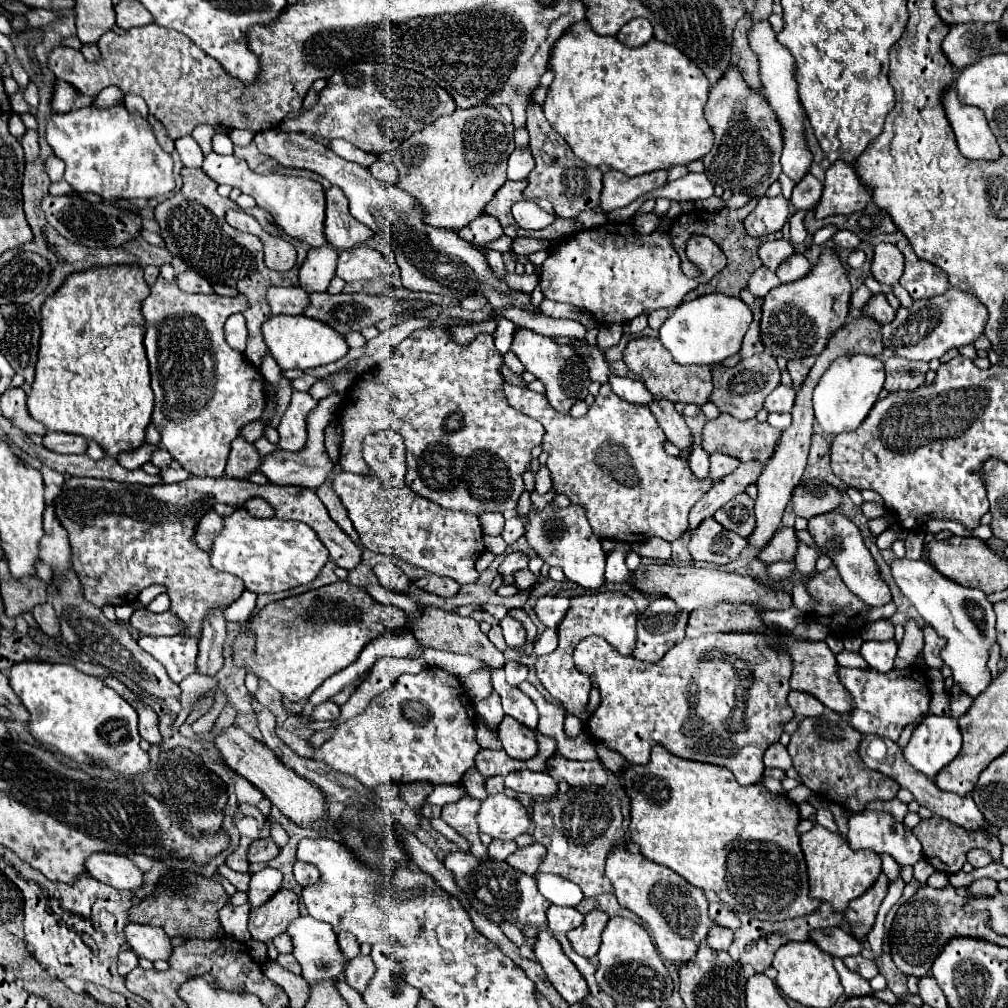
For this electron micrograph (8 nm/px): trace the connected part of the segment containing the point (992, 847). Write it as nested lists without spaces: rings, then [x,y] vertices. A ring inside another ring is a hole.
[[[932,817],[932,819],[922,819],[912,833],[918,837],[918,841],[922,843],[922,851],[924,857],[930,861],[930,865],[938,871],[944,871],[948,875],[958,873],[966,861],[966,853],[970,849],[986,849],[990,851],[994,861],[1000,861],[1000,841],[992,831],[966,831],[942,817]]]

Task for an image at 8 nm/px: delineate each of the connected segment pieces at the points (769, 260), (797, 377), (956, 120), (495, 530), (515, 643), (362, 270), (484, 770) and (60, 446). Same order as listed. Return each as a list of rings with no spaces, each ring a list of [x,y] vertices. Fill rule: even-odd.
[[[778,239],[778,241],[766,241],[760,245],[758,249],[758,255],[762,259],[762,265],[766,265],[768,269],[776,271],[778,265],[788,259],[790,255],[794,253],[794,247],[790,241],[784,241],[784,239]]]
[[[802,357],[802,359],[792,359],[792,361],[788,361],[788,373],[790,373],[792,383],[794,383],[796,387],[802,385],[802,381],[806,379],[808,371],[812,369],[812,365],[814,365],[814,357],[806,357],[806,359]]]
[[[956,91],[944,93],[944,109],[954,129],[962,155],[970,161],[996,161],[1002,151],[994,133],[990,131],[984,115],[976,107],[958,103]]]
[[[502,513],[480,515],[480,523],[482,523],[482,531],[486,535],[500,535],[502,529],[504,529],[504,517],[502,517]]]
[[[506,615],[500,621],[500,627],[504,631],[504,639],[506,639],[508,647],[522,647],[526,643],[526,629],[518,619]]]
[[[354,247],[340,251],[336,275],[342,277],[346,283],[352,281],[366,281],[376,279],[388,269],[388,259],[370,247]]]
[[[482,749],[476,755],[476,769],[484,775],[484,777],[492,777],[492,775],[508,775],[512,771],[520,771],[520,769],[534,769],[534,771],[542,771],[546,759],[542,757],[542,751],[530,759],[530,761],[518,761],[518,759],[510,759],[510,755],[506,755],[506,751],[498,749]]]
[[[46,433],[44,435],[44,447],[56,453],[66,453],[66,455],[80,455],[86,453],[88,443],[80,435],[70,435],[70,433]]]

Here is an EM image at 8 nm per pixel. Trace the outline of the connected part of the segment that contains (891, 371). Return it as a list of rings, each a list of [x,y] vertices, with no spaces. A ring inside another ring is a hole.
[[[898,355],[888,357],[886,361],[886,391],[914,391],[926,381],[928,363],[926,361],[910,361]]]

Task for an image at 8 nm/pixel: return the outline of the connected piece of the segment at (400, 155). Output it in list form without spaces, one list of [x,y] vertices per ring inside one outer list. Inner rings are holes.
[[[488,105],[456,109],[450,115],[436,119],[422,131],[408,137],[396,153],[392,153],[392,165],[398,169],[398,189],[410,193],[422,207],[422,221],[432,227],[444,227],[458,231],[466,227],[472,219],[480,217],[484,207],[492,201],[494,193],[506,181],[506,161],[514,151],[514,127],[504,121],[504,117]]]

